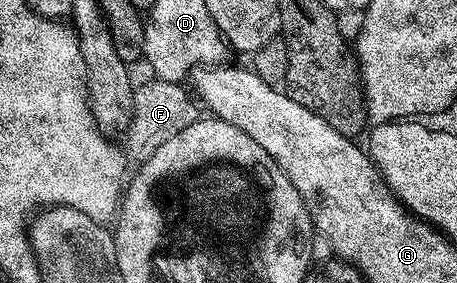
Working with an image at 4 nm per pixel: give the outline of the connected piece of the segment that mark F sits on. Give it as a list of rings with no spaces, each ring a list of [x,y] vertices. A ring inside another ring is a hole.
[[[150,77],[147,83],[139,82],[134,88],[132,121],[124,136],[125,158],[129,162],[131,159],[134,165],[146,163],[148,157],[152,157],[152,153],[156,153],[156,149],[164,145],[164,141],[169,141],[170,138],[176,137],[176,133],[188,129],[188,125],[192,125],[198,118],[200,118],[199,104],[182,83],[164,81],[157,77]]]

